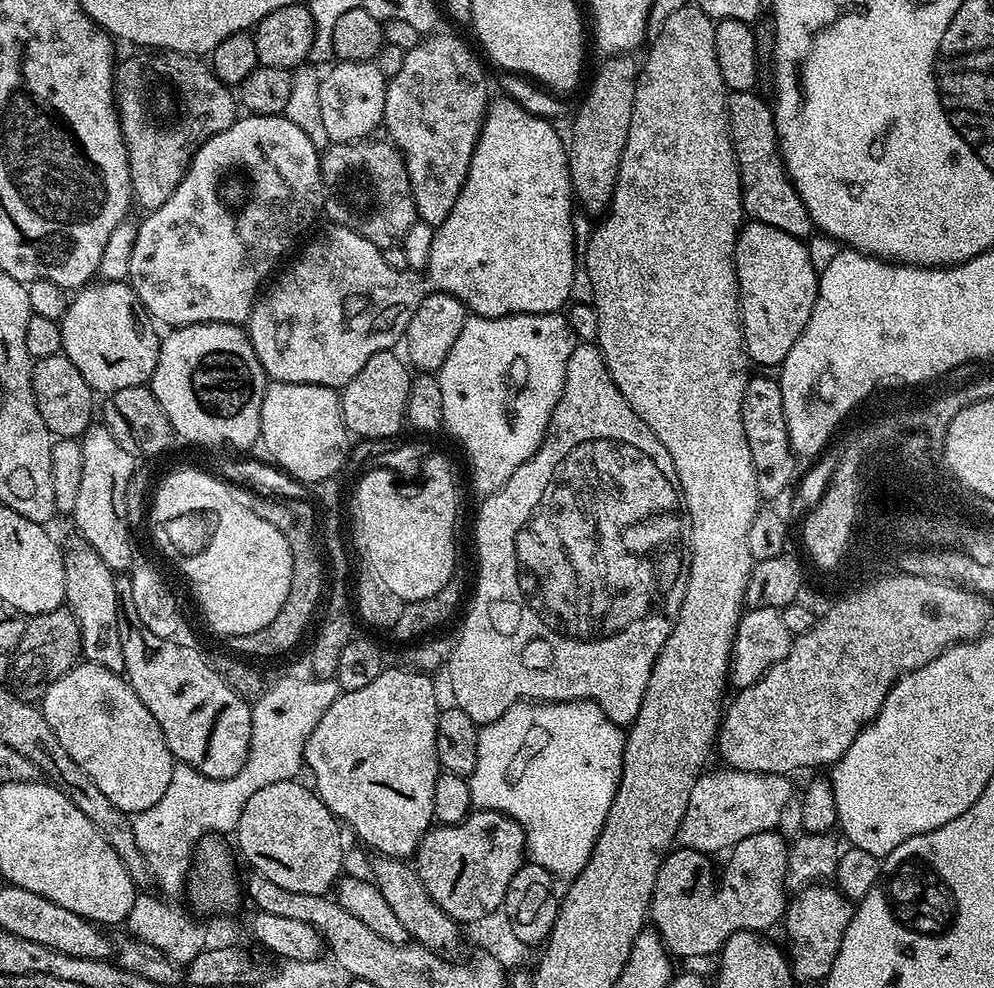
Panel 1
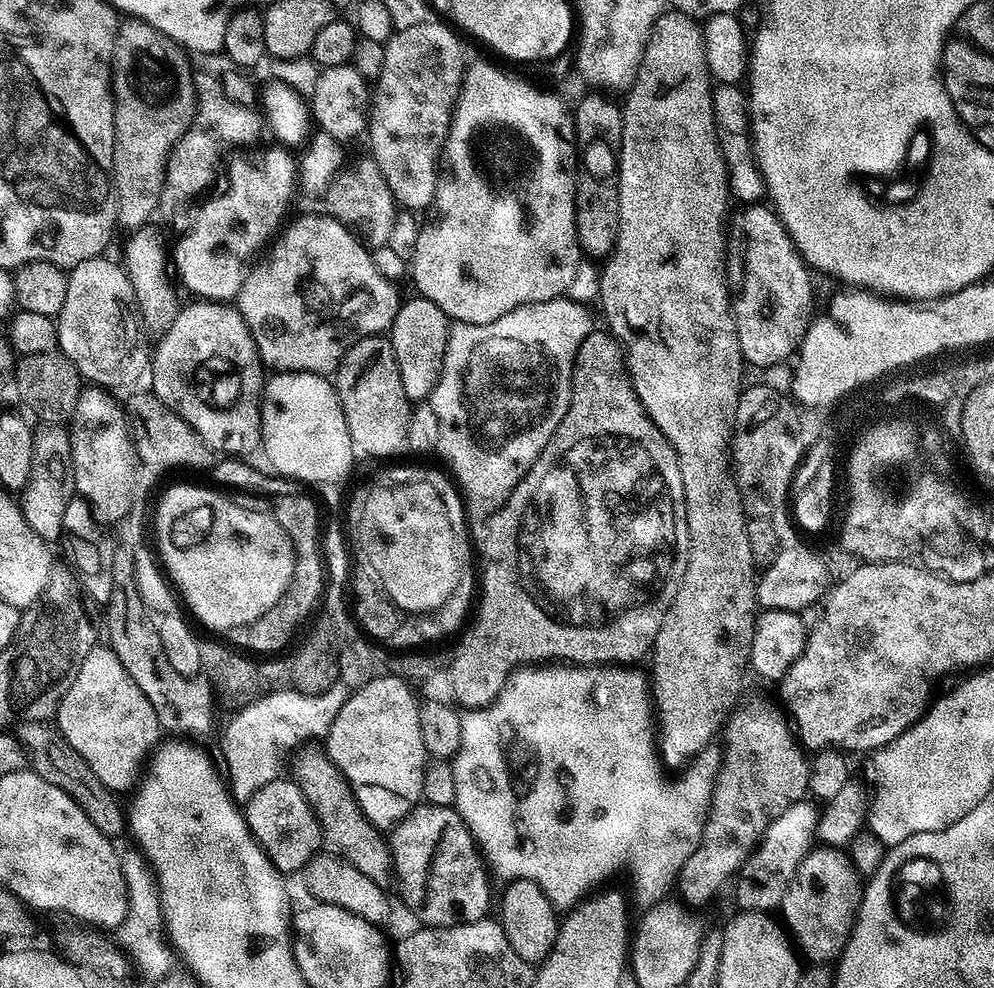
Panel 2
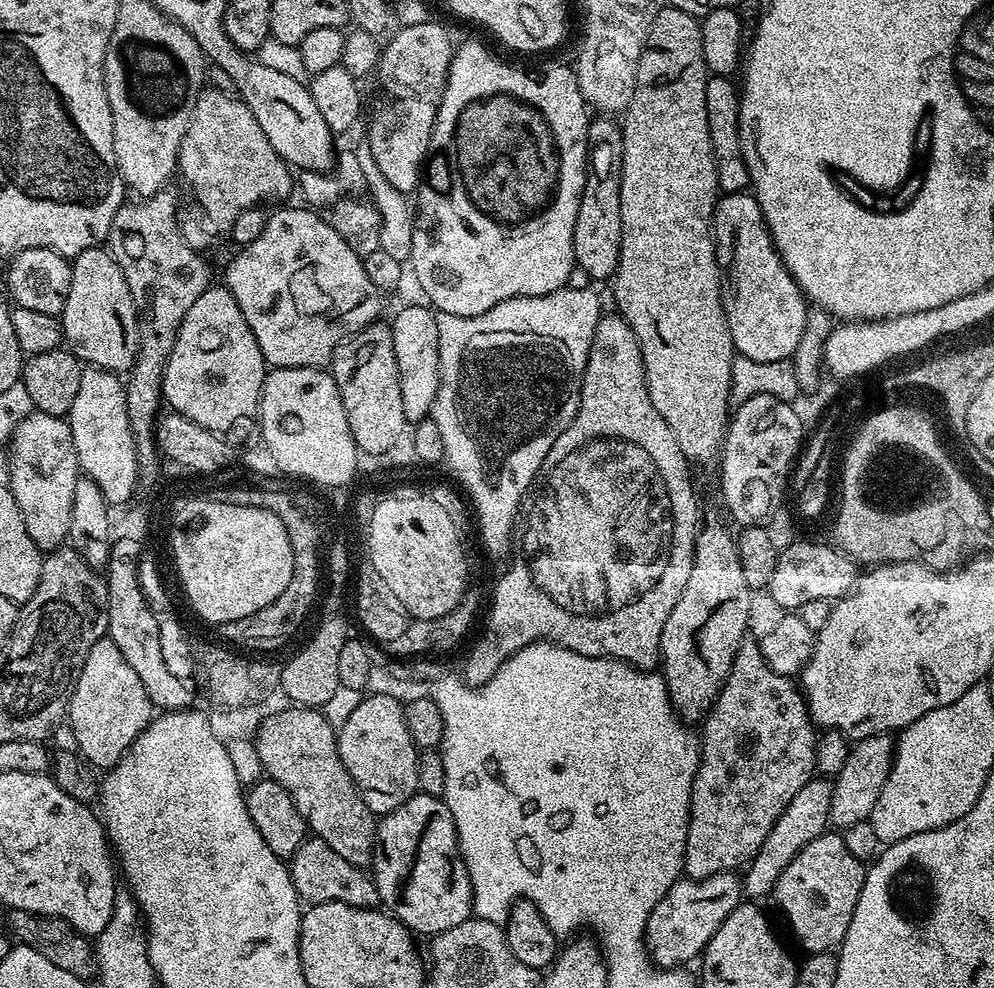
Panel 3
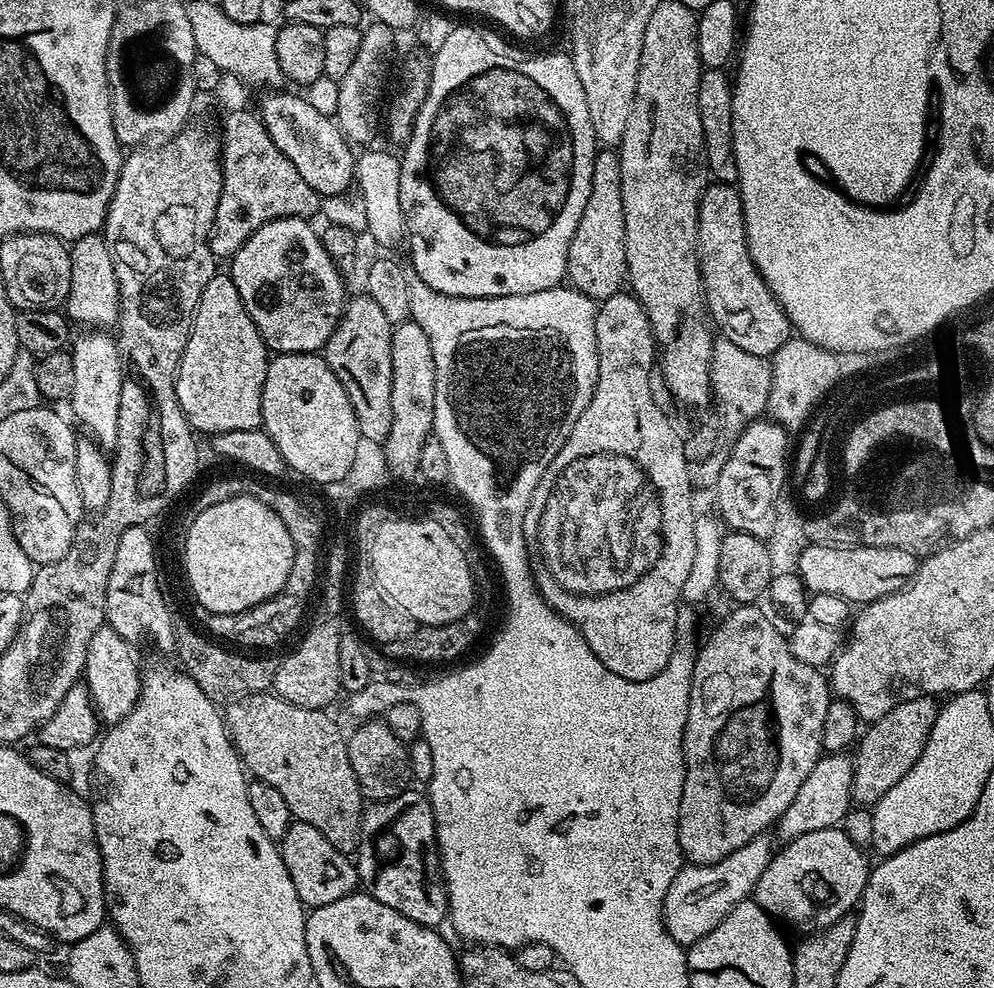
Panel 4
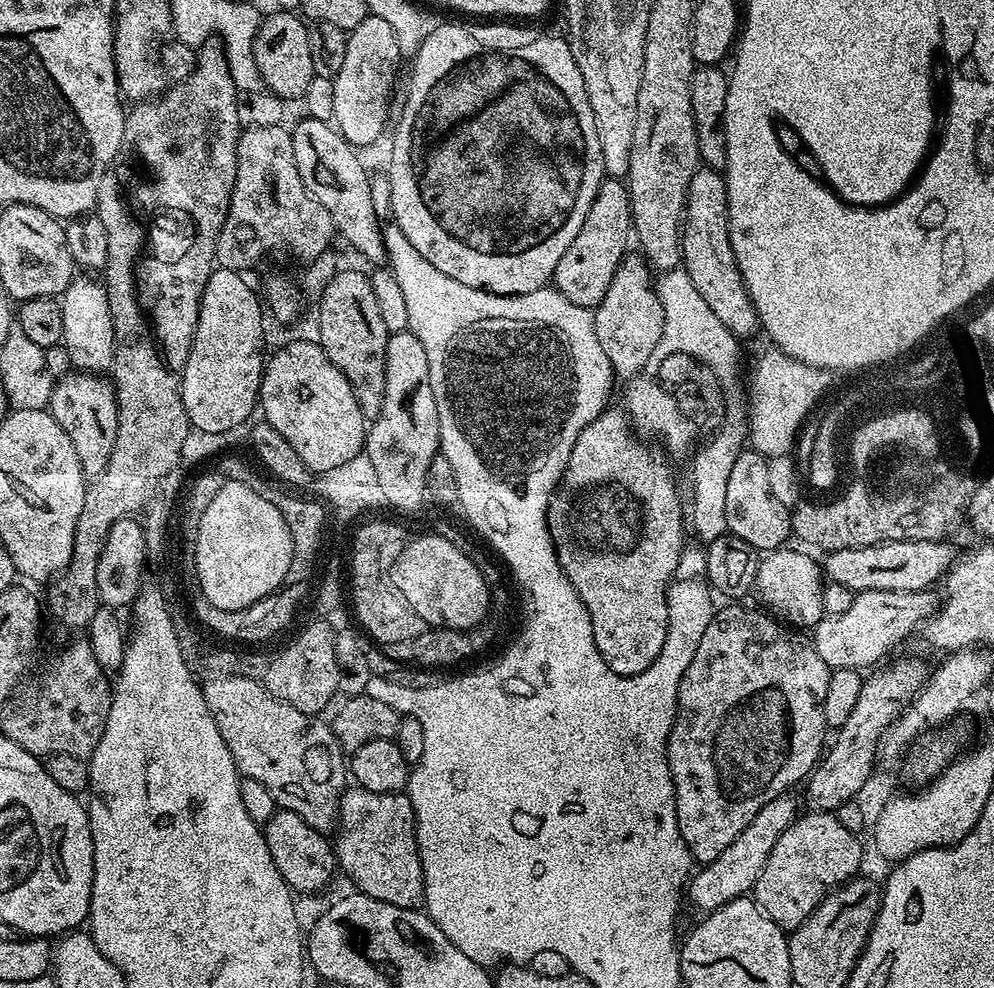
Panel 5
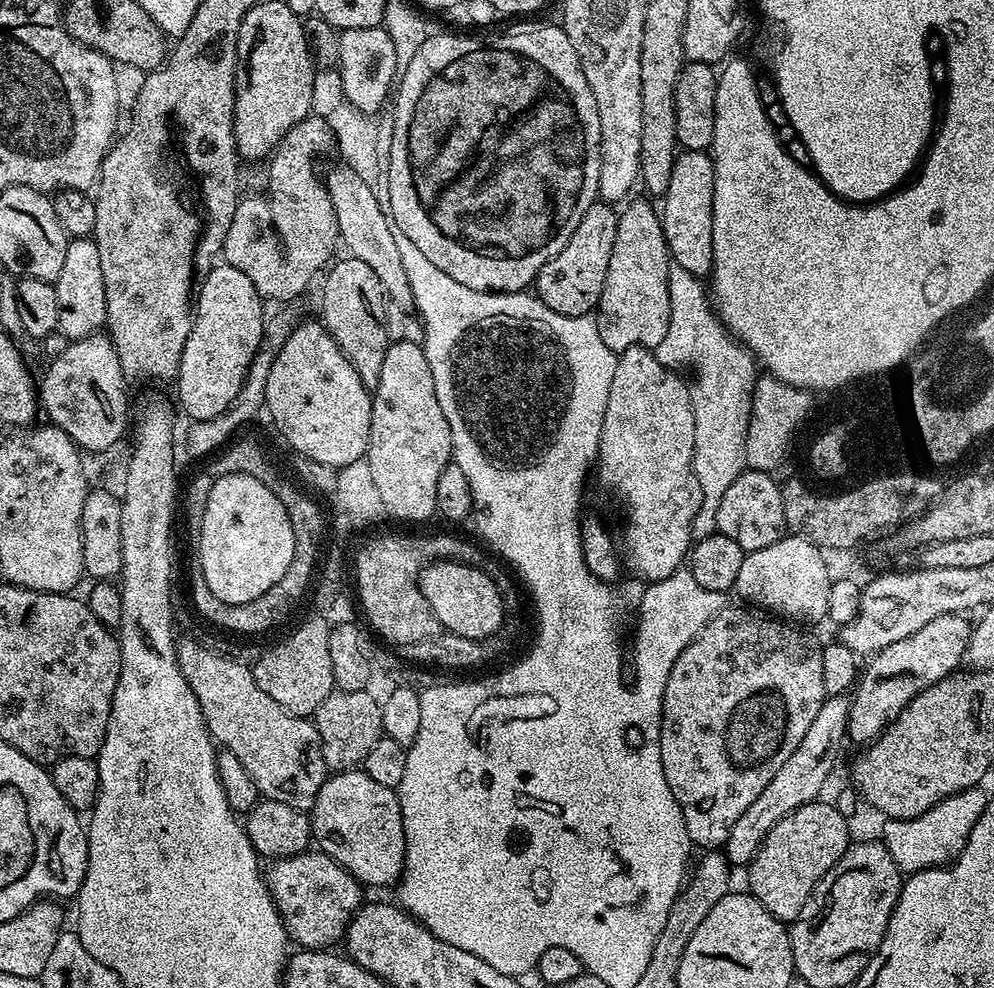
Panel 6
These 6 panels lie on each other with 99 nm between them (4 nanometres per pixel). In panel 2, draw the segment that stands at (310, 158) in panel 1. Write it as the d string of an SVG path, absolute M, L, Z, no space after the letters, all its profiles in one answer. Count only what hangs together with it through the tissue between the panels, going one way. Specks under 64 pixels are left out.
M278 147L282 148L252 148L230 157L224 189L197 210L192 225L181 234L176 244L176 276L186 291L196 295L193 297L215 302L235 301L257 255L255 252L260 247L263 249L281 231L284 215L292 204L292 195L296 196L298 192L298 160L284 149L287 147Z

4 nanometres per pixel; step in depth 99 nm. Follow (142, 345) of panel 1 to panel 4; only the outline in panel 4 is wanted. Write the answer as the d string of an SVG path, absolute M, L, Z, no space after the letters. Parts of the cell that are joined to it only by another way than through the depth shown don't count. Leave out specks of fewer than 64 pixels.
M103 235L83 236L70 248L72 265L70 266L70 294L66 301L66 315L73 325L85 324L88 330L108 330L120 319L120 291L118 278L114 278L114 262L110 262L110 250L106 246Z

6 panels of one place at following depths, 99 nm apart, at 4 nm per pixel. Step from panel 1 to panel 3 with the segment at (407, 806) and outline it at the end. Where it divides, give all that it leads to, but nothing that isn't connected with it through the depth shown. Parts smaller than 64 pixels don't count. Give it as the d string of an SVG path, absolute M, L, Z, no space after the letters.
M365 695L354 714L339 725L338 754L362 794L368 809L377 817L393 812L418 791L418 749L406 726L404 704L392 696Z

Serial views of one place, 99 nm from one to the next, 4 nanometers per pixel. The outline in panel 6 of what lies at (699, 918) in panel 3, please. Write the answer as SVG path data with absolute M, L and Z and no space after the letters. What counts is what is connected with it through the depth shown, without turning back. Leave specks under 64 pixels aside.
M846 694L825 697L822 706L818 710L818 715L807 730L806 738L802 738L798 750L786 760L785 765L770 780L765 790L754 800L750 809L743 816L738 818L737 822L730 828L730 836L724 845L724 853L728 857L729 863L733 865L741 864L746 866L751 863L756 856L757 850L765 840L766 834L770 832L774 825L781 821L786 814L792 813L798 806L811 804L819 799L818 794L821 792L826 780L829 778L840 754L842 744L846 742L849 722L849 706L851 697Z

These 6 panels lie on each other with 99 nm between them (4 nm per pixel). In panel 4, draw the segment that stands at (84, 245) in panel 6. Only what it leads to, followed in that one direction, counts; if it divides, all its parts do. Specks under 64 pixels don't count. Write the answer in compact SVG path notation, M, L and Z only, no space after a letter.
M88 330L83 334L85 336L80 336L77 340L75 337L70 348L74 362L74 390L70 397L70 405L72 404L73 414L80 419L79 427L84 427L88 431L85 433L101 448L112 450L118 433L118 406L122 386L126 381L126 361L119 343L113 337L111 340L107 331Z

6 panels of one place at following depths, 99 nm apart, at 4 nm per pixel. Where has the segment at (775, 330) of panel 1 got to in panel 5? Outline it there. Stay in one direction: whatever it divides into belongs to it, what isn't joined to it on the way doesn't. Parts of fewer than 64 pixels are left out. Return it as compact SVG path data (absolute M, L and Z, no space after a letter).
M699 167L688 187L688 201L684 207L684 222L680 234L682 267L703 301L714 315L739 338L752 336L760 328L760 319L748 296L744 279L734 258L728 237L728 195L721 173L712 168Z

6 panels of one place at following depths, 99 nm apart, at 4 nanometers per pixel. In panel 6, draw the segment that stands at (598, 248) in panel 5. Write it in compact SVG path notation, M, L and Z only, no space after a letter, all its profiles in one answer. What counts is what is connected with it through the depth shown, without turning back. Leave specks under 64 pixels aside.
M597 202L582 214L578 230L570 234L566 246L542 266L534 281L535 295L550 310L567 316L589 315L599 305L606 286L606 270L610 270L610 254L614 254L614 238L618 235L618 212L611 203Z

